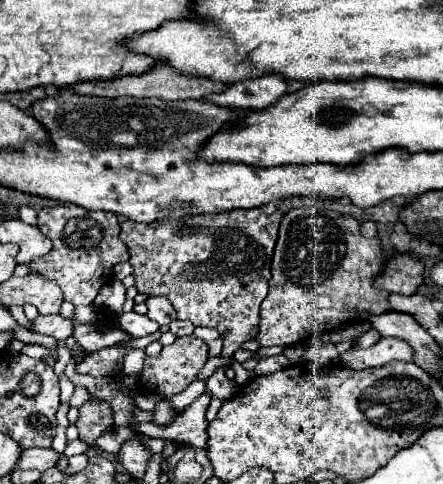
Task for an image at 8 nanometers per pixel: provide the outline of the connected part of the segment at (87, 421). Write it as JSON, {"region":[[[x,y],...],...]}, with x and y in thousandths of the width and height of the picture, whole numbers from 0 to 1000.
{"region":[[[196,829],[178,845],[178,870],[169,878],[178,886],[178,907],[187,907],[201,919],[214,919],[214,907],[255,878],[251,841]]]}

